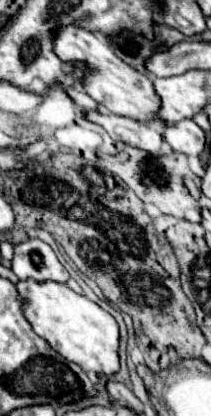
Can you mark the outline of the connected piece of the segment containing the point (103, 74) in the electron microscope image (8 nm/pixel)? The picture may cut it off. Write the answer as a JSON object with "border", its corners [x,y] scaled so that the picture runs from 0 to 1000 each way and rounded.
{"border":[[[336,58],[318,67],[289,67],[280,82],[261,87],[261,130],[318,149],[403,149],[412,154],[422,178],[393,183],[393,212],[441,240],[488,250],[517,269],[536,269],[555,279],[630,284],[678,298],[763,293],[773,303],[791,303],[791,293],[744,284],[763,240],[735,226],[716,188],[649,173],[640,163],[592,154],[564,135],[545,135],[536,115],[517,111],[517,101],[498,91],[479,91],[450,77],[422,77],[365,58]]]}

